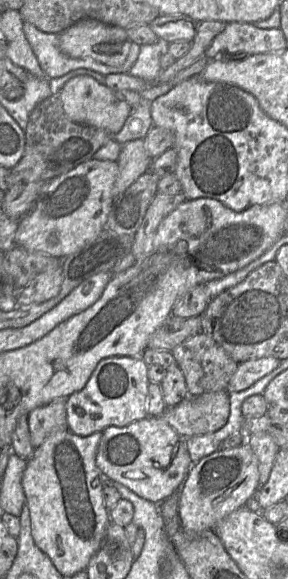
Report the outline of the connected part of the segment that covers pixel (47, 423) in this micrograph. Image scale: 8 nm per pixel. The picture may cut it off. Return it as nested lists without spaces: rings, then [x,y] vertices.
[[[55,399],[28,413],[27,422],[34,449],[39,447],[48,436],[68,429],[66,399]]]

